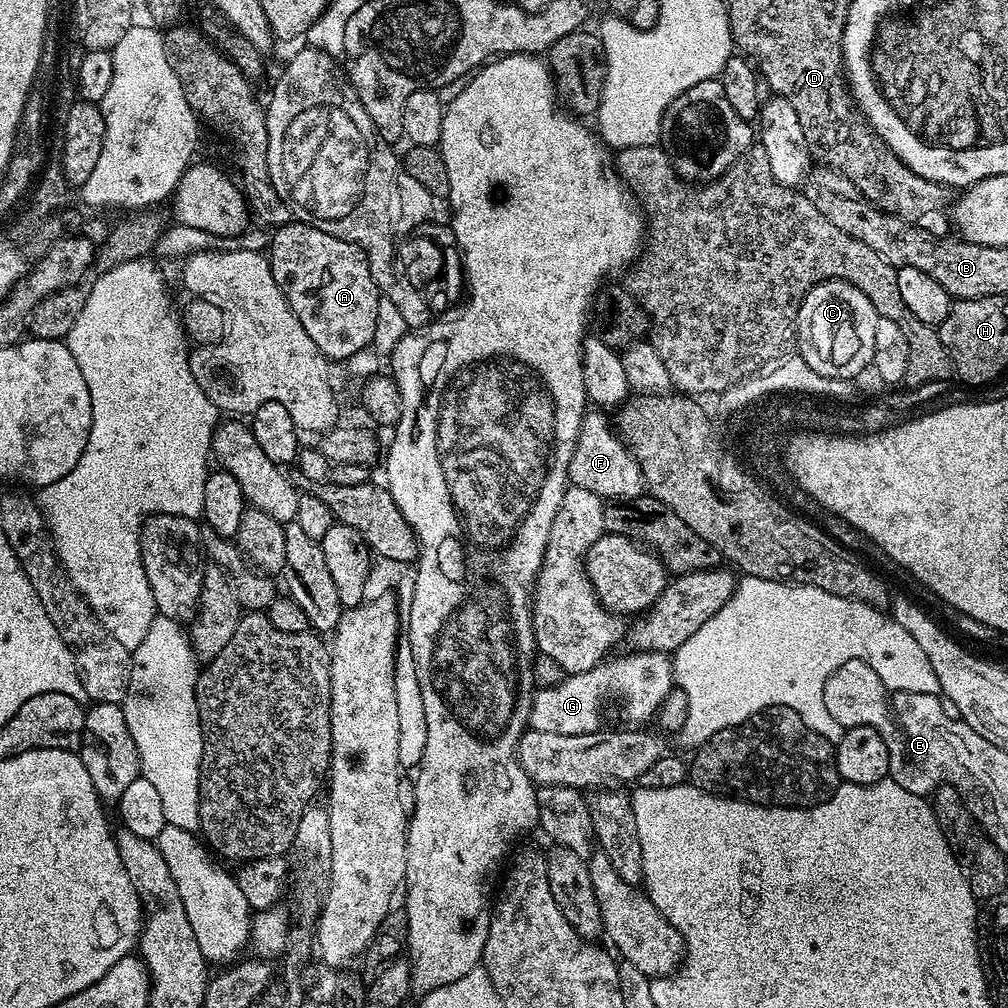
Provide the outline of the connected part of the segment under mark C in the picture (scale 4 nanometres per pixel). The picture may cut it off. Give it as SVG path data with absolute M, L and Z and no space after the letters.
M823 280L821 284L815 284L804 296L800 303L798 318L796 319L796 348L798 354L814 370L823 376L829 376L832 380L851 381L852 376L859 372L868 372L874 358L874 322L877 315L870 298L862 294L852 284L845 280Z

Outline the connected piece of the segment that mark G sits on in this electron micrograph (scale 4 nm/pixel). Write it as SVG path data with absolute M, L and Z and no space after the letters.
M631 651L630 656L616 656L585 672L573 672L564 681L541 688L532 698L531 727L546 734L590 734L601 731L604 703L608 696L624 699L624 716L640 726L668 700L676 684L672 656L667 652Z

